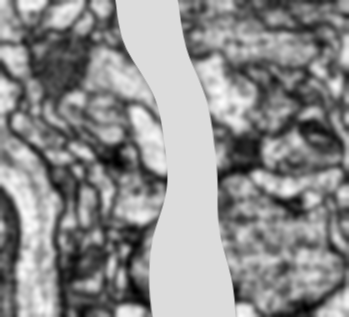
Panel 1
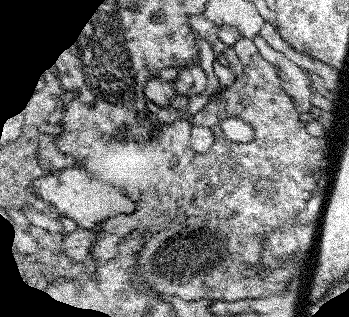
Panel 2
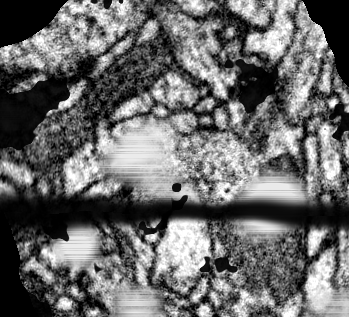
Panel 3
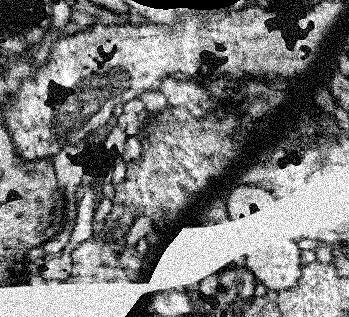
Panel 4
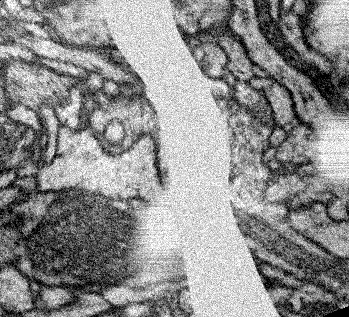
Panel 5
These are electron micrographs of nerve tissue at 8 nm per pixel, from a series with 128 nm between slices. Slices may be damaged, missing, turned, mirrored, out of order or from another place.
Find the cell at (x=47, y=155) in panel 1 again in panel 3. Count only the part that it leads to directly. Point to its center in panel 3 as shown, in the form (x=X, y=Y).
(x=135, y=105)

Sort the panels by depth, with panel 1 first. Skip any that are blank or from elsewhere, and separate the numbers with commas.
1, 5, 3, 4, 2

